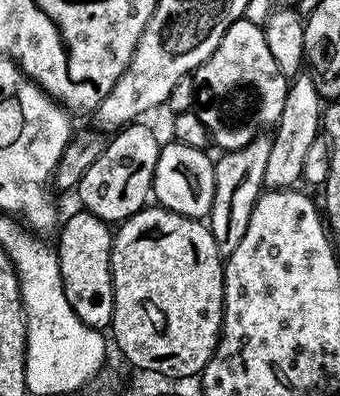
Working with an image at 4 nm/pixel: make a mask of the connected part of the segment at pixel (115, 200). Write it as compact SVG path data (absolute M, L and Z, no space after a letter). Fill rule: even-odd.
M133 123L119 130L113 136L116 138L107 142L98 159L82 175L78 186L80 201L84 204L81 206L98 219L109 223L125 221L145 208L153 196L154 167L158 167L162 145L146 126L140 124L144 123Z

